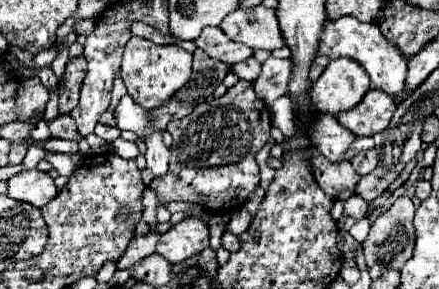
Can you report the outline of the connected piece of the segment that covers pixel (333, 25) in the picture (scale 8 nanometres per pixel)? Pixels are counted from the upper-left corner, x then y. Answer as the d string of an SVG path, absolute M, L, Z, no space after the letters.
M341 17L337 21L327 21L321 35L319 55L327 55L329 59L337 59L337 57L357 59L357 63L361 63L363 69L369 73L371 83L389 95L401 93L405 89L407 59L401 55L401 51L393 43L389 43L383 37L377 25L357 21L355 17Z

